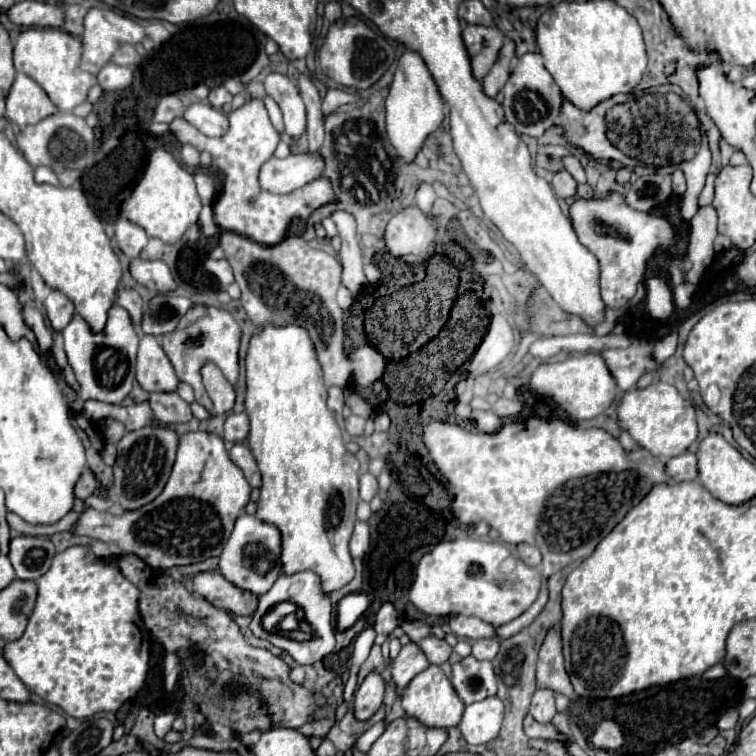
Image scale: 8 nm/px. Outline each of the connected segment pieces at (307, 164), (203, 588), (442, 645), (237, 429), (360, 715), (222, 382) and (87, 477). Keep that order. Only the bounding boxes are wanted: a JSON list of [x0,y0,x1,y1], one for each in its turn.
[[259,154,323,194],[193,572,257,616],[419,636,453,665],[225,412,249,442],[353,670,385,720],[201,362,235,414],[77,468,97,498]]

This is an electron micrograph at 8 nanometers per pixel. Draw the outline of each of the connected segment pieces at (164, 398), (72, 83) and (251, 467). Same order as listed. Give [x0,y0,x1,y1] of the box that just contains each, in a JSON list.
[[149,392,193,426],[13,28,97,112],[229,444,261,488]]

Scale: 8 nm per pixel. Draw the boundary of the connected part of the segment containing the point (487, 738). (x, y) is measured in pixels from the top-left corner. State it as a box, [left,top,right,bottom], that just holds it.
[459,696,503,744]

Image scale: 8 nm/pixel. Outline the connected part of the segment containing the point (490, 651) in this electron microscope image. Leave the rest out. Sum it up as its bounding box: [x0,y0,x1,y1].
[473,638,499,660]

